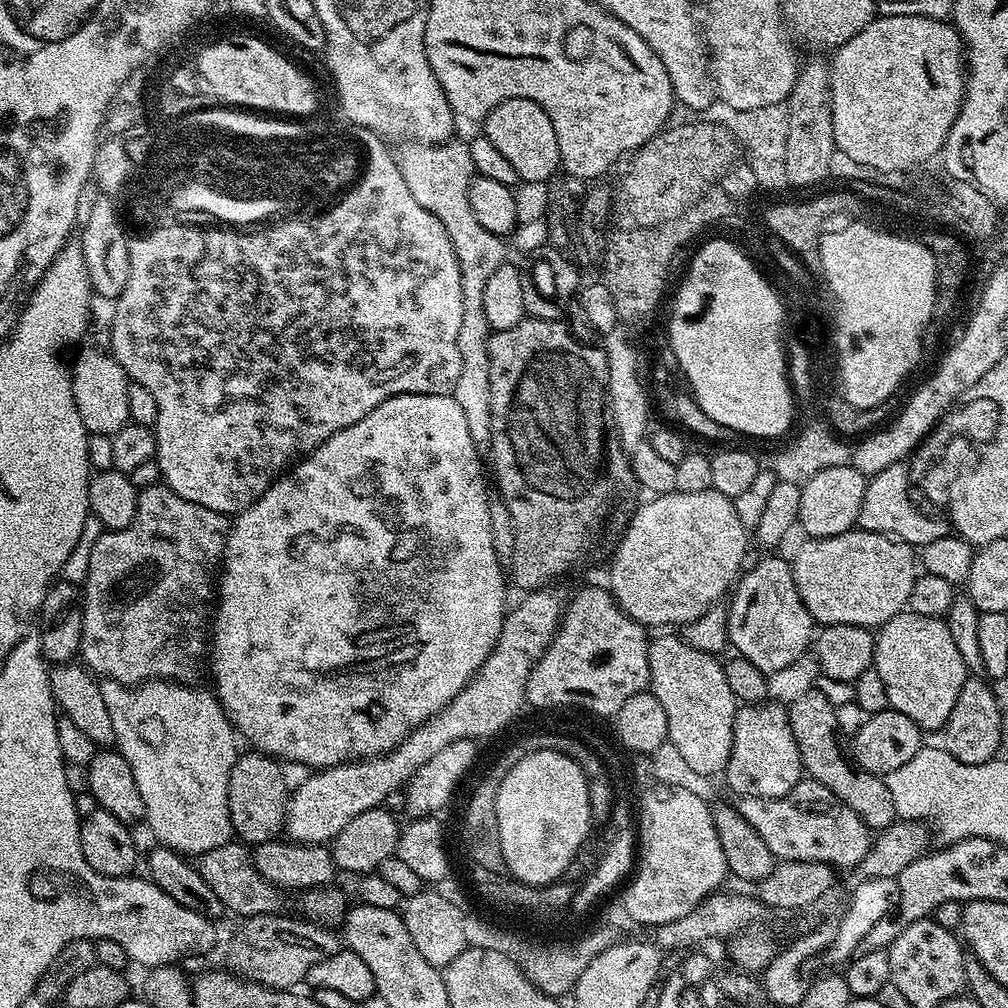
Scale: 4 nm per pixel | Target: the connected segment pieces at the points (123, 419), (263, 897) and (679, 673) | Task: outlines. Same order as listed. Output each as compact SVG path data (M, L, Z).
M95 346L81 347L76 361L71 361L72 393L74 406L78 406L78 414L82 418L82 426L86 426L89 434L102 434L112 437L115 432L122 430L122 426L129 424L128 411L128 375L122 366L107 351Z
M229 842L204 852L195 861L194 867L198 874L202 874L202 878L206 878L210 890L218 894L218 902L222 902L222 906L229 913L233 912L234 915L240 916L239 918L247 918L267 916L281 911L281 889L275 888L270 882L266 882L266 878L262 878L262 874L258 874L251 851L243 843Z
M656 634L648 641L648 683L654 698L666 710L668 738L695 773L719 777L728 765L734 742L738 701L726 683L723 663L696 649L683 635Z

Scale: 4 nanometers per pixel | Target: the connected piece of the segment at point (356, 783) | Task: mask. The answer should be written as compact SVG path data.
M538 588L527 593L528 596L516 609L509 611L504 617L502 634L486 662L476 672L472 680L449 704L438 714L434 714L425 722L411 732L404 741L393 748L391 752L385 752L382 756L373 756L371 760L353 760L350 764L339 764L333 768L321 768L308 774L308 777L300 785L291 789L288 798L288 809L284 815L283 831L289 841L297 844L323 844L335 840L336 835L358 814L362 814L371 808L379 808L388 799L391 792L401 791L412 779L412 775L434 754L439 754L445 746L450 746L450 742L459 740L483 741L483 736L496 736L516 715L520 712L520 707L525 707L526 682L530 678L532 668L542 658L542 654L548 649L550 642L556 635L560 625L560 618L563 616L566 600L561 594L554 591L554 588Z

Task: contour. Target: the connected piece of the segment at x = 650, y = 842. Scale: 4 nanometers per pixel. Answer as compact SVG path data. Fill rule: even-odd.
M653 783L640 804L638 863L624 892L624 912L636 924L655 926L686 918L729 875L710 804L678 786Z

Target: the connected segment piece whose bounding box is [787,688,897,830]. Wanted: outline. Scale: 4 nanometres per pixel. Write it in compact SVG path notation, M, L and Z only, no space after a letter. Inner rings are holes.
M808 688L793 698L792 704L787 705L787 710L790 730L794 734L794 742L798 742L805 773L826 786L826 790L830 790L843 804L850 806L850 810L858 813L869 829L889 828L897 815L888 785L881 777L856 767L846 755L845 749L844 752L840 749L840 744L836 741L836 708L828 701L827 694L816 688Z

